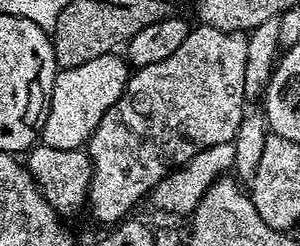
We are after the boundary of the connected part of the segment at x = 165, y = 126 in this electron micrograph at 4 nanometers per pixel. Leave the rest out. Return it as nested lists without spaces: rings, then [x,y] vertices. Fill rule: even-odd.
[[[202,26],[192,27],[191,33],[185,38],[185,42],[181,42],[181,46],[177,46],[177,51],[169,54],[169,58],[165,58],[165,62],[153,62],[153,66],[145,66],[144,68],[132,71],[130,73],[127,89],[121,94],[121,98],[117,98],[117,102],[113,106],[109,106],[109,110],[101,118],[101,122],[97,126],[97,130],[93,130],[90,140],[85,145],[85,151],[91,158],[91,185],[87,191],[87,204],[89,212],[91,208],[91,216],[101,223],[107,224],[103,226],[114,226],[124,218],[132,215],[131,207],[138,202],[139,199],[146,197],[151,189],[157,186],[157,182],[161,182],[171,172],[172,168],[180,168],[185,162],[189,162],[189,158],[193,158],[197,154],[201,154],[201,150],[212,148],[218,144],[227,146],[234,141],[237,130],[241,126],[245,115],[245,50],[247,49],[247,36],[242,32],[226,32],[225,30],[213,30]]]

